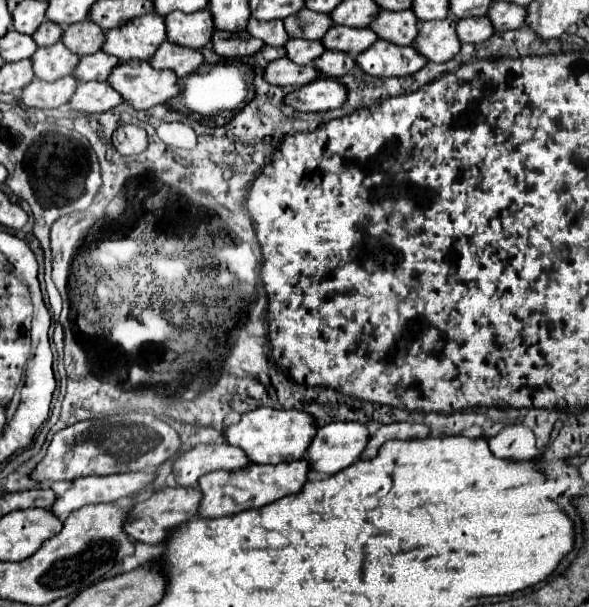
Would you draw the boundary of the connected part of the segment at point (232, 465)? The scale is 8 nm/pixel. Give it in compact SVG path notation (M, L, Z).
M199 443L173 461L173 475L177 485L195 487L197 479L205 473L219 471L219 469L237 471L247 465L249 459L239 447L233 447L229 443L221 443L221 445Z

